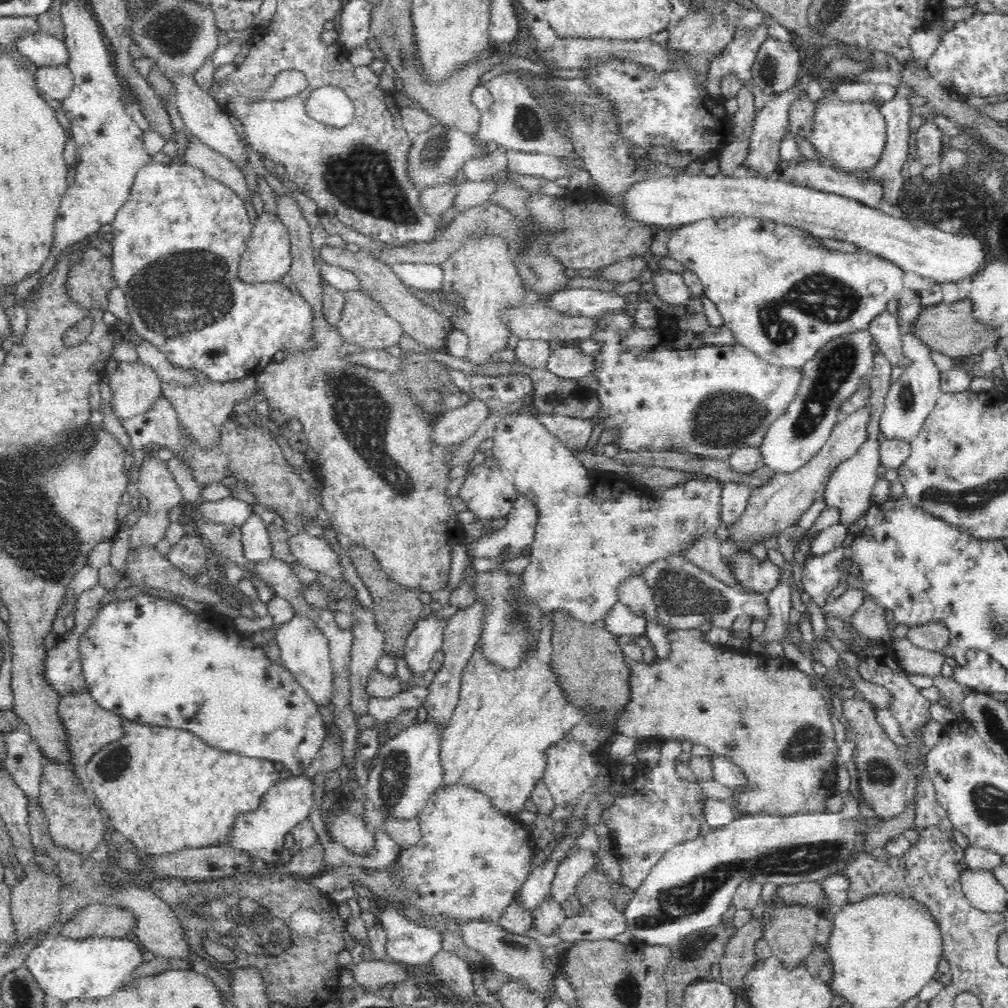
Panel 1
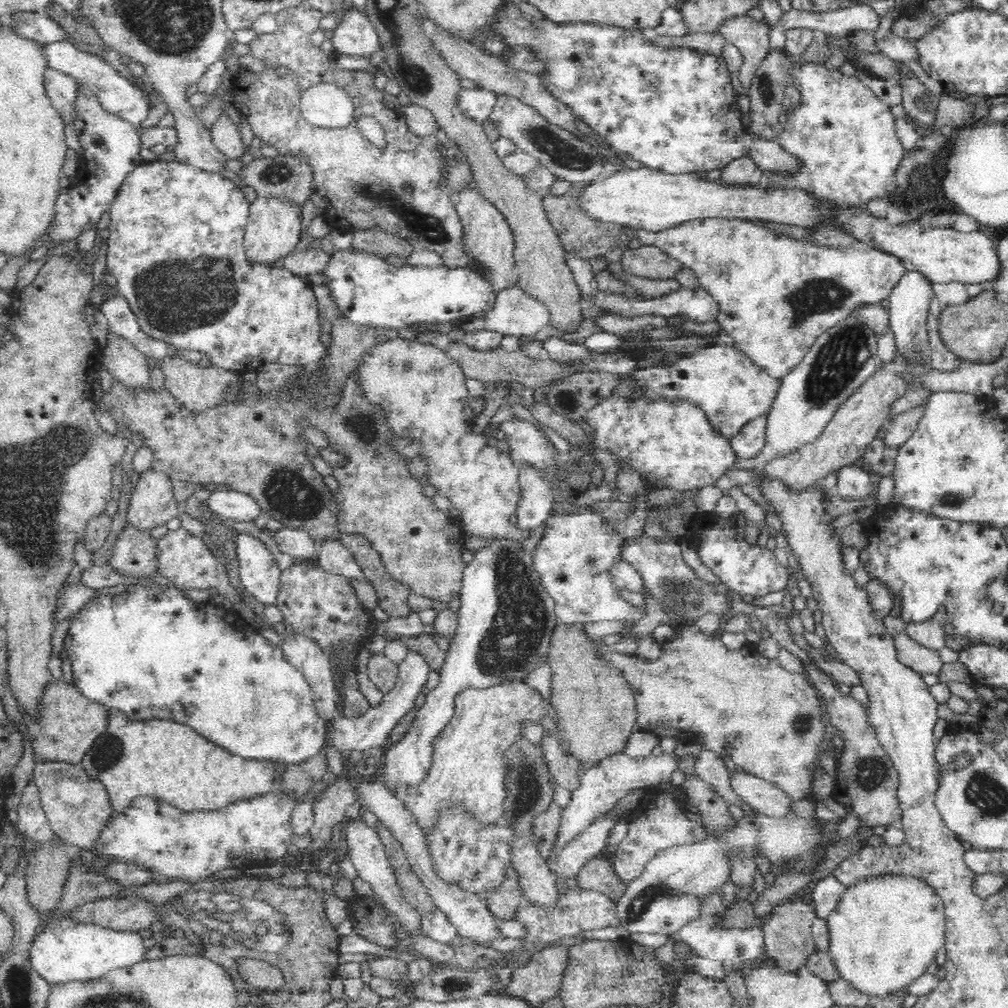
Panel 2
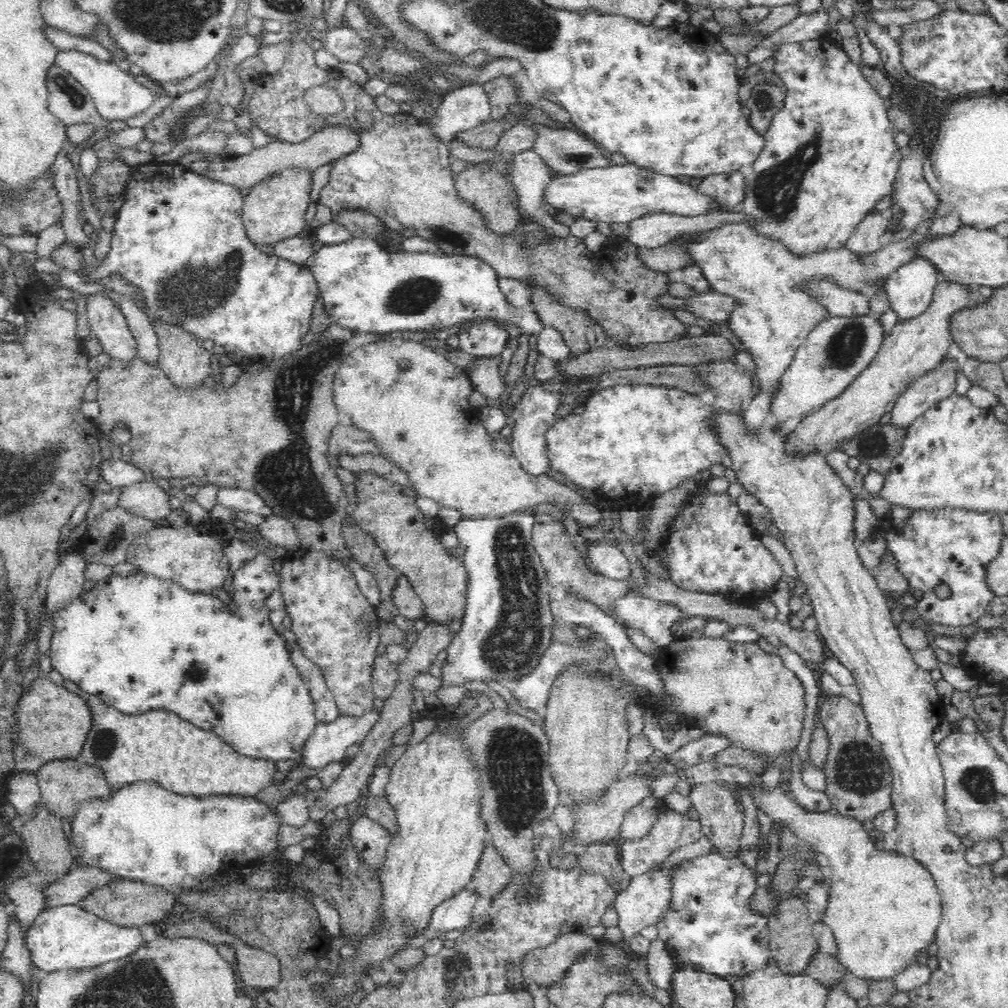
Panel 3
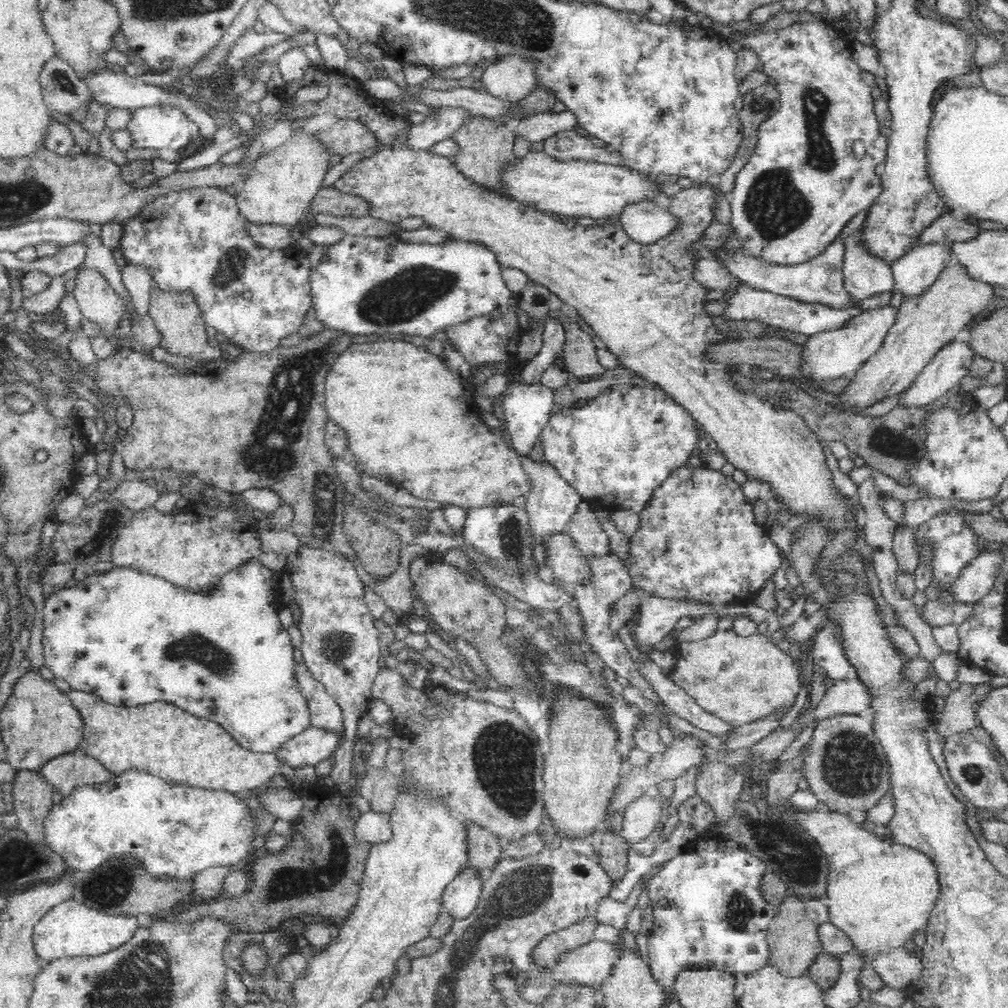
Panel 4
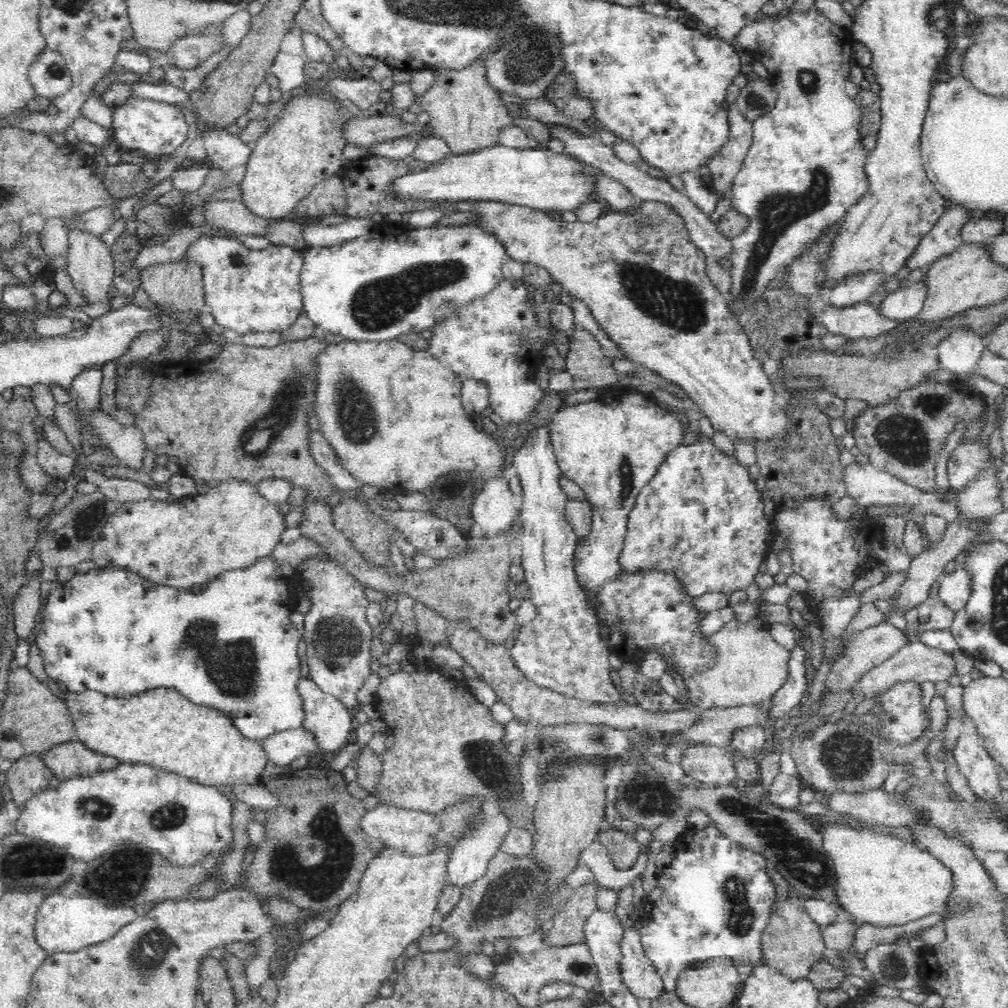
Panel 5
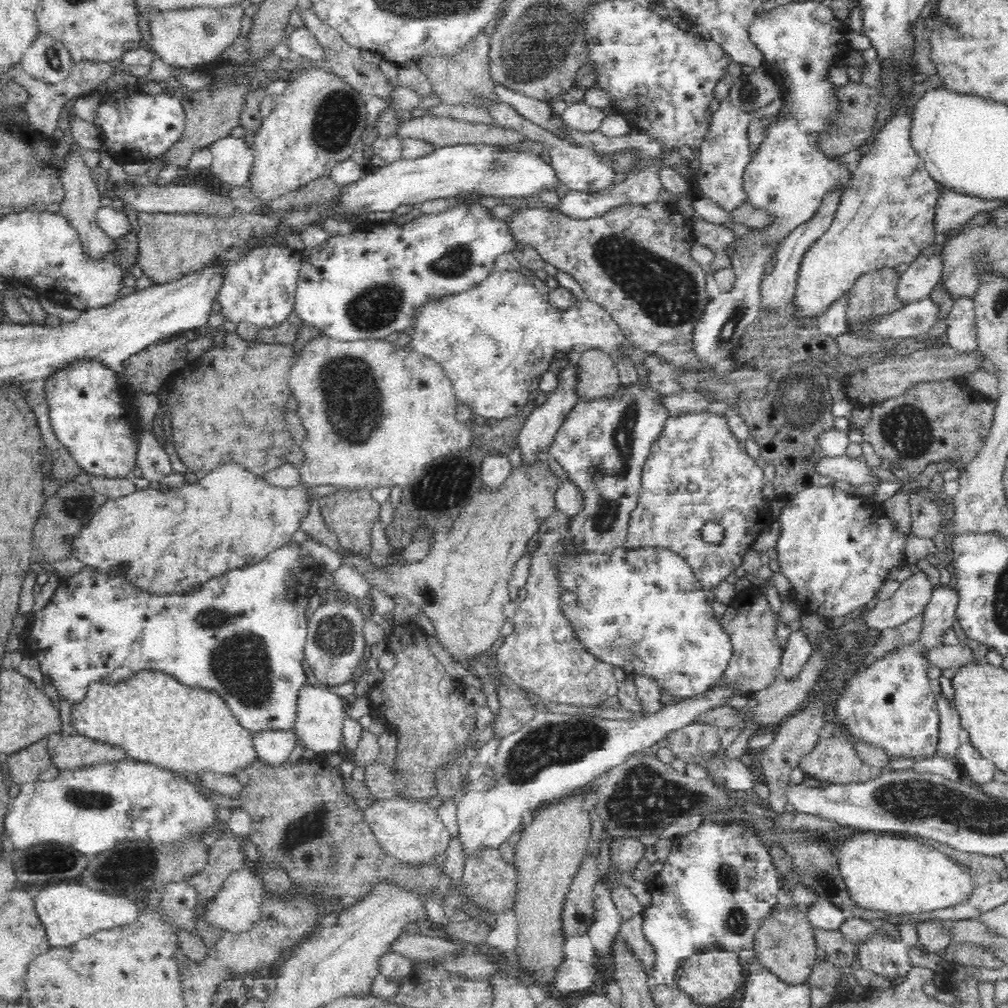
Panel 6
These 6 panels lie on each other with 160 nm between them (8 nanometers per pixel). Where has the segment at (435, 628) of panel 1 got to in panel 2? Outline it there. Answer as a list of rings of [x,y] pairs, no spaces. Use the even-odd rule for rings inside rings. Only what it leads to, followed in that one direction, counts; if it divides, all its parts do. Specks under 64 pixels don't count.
[[[409,650],[407,658],[398,665],[399,676],[395,688],[392,688],[378,706],[370,707],[362,716],[356,718],[334,718],[327,723],[325,735],[323,736],[323,750],[334,749],[340,755],[349,754],[352,751],[364,752],[368,748],[378,748],[385,744],[390,732],[398,722],[415,707],[416,698],[422,693],[422,689],[428,684],[428,674],[431,668],[425,662],[423,656]]]

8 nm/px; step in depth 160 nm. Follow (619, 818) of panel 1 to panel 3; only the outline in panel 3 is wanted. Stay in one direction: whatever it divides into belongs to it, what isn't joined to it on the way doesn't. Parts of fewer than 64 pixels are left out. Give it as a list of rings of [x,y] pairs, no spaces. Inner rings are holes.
[[[664,800],[660,802],[660,806],[662,807],[660,808],[660,814],[658,814],[658,820],[656,820],[652,832],[650,832],[646,838],[619,842],[622,868],[631,877],[637,877],[646,872],[650,872],[650,870],[653,870],[658,864],[662,864],[677,848],[685,844],[689,845],[698,842],[703,835],[702,832],[700,832],[700,821],[690,820],[687,815],[680,814],[677,810],[668,807],[664,803]]]

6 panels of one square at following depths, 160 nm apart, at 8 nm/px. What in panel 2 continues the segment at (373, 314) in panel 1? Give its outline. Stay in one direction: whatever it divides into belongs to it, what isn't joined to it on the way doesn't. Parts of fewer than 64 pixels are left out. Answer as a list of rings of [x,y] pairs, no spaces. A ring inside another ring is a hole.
[[[343,316],[333,322],[329,333],[332,340],[325,348],[323,357],[313,366],[300,366],[314,369],[316,378],[311,378],[314,371],[304,369],[289,380],[288,386],[276,391],[245,393],[235,402],[228,402],[224,398],[218,406],[195,411],[178,402],[178,399],[164,386],[158,390],[152,389],[150,383],[140,387],[129,387],[120,379],[114,378],[112,386],[103,394],[101,400],[106,404],[112,419],[116,421],[118,429],[130,428],[131,431],[140,432],[144,438],[143,446],[152,450],[151,470],[164,473],[172,482],[188,480],[194,483],[228,484],[228,488],[244,492],[256,499],[263,513],[268,514],[272,519],[279,520],[286,527],[305,530],[319,548],[326,540],[339,541],[342,532],[338,527],[340,502],[334,491],[324,484],[324,476],[314,468],[314,464],[310,464],[306,452],[310,444],[306,437],[306,429],[309,428],[312,406],[323,405],[329,410],[336,410],[338,402],[342,400],[344,382],[353,372],[359,356],[378,342],[391,341],[398,337],[396,329],[358,326]]]

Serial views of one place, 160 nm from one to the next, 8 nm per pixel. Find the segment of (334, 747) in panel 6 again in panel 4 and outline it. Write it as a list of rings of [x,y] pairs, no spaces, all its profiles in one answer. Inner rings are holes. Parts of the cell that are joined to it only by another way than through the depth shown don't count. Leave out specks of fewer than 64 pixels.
[[[303,662],[296,664],[295,678],[301,694],[307,700],[311,716],[310,726],[329,730],[334,734],[343,734],[344,715],[340,705],[326,691],[326,688],[312,677],[308,667]]]

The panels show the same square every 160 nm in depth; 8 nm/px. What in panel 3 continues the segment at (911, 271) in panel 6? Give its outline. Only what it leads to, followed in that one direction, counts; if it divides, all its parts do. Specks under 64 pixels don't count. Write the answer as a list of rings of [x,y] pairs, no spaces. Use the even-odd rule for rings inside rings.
[[[875,314],[856,315],[855,317],[828,316],[822,319],[796,349],[789,367],[778,382],[778,394],[771,400],[771,411],[778,420],[778,426],[782,426],[789,419],[804,420],[808,414],[820,410],[825,402],[831,401],[832,398],[836,398],[836,395],[843,393],[860,372],[870,366],[883,342],[884,328]]]

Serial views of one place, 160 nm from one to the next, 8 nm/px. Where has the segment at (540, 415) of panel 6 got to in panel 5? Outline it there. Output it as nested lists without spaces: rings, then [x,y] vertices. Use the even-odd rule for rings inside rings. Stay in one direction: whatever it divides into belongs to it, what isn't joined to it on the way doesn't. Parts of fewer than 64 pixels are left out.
[[[550,422],[540,423],[527,434],[521,447],[512,456],[511,471],[519,476],[523,488],[523,506],[518,516],[524,525],[521,534],[521,565],[525,571],[524,581],[529,589],[529,599],[536,606],[536,616],[534,620],[519,626],[520,634],[509,650],[509,658],[512,659],[516,671],[536,687],[578,700],[595,703],[616,702],[620,695],[610,676],[612,667],[608,663],[609,649],[597,634],[596,618],[587,605],[588,593],[580,586],[575,571],[578,535],[565,519],[564,503],[567,495],[560,487],[560,478],[563,475],[551,443]]]

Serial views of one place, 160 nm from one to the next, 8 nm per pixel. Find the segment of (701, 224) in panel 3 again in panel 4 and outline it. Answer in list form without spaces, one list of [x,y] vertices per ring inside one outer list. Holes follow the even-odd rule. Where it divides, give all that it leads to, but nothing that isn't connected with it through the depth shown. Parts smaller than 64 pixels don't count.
[[[651,200],[626,204],[620,214],[622,226],[632,240],[651,243],[667,235],[677,224],[668,209],[654,206]]]

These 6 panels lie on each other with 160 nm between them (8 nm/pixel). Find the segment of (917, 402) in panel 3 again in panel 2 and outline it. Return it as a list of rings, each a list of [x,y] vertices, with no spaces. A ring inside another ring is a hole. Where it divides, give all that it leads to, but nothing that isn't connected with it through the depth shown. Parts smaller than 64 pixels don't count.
[[[926,403],[914,405],[914,408],[892,416],[892,420],[888,420],[885,427],[884,443],[888,447],[898,447],[907,441],[913,432],[916,432],[919,421],[923,418],[926,411]]]

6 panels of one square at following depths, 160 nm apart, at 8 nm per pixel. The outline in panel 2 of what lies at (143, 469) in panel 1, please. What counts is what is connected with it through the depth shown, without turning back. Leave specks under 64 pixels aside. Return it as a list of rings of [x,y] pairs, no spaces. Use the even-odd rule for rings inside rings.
[[[148,469],[135,480],[129,498],[127,522],[142,530],[152,530],[178,516],[178,505],[172,492],[172,481],[164,474]]]

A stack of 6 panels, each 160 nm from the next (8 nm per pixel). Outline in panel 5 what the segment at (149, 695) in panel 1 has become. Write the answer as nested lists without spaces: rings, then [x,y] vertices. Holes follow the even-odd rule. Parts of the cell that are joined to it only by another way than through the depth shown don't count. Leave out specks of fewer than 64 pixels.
[[[270,555],[260,558],[258,562],[252,563],[252,566],[248,565],[243,569],[229,570],[219,574],[207,582],[206,588],[198,593],[152,584],[145,581],[139,574],[124,567],[94,567],[85,573],[76,573],[70,580],[63,583],[63,586],[50,591],[44,610],[44,624],[38,630],[38,636],[35,640],[36,648],[40,650],[40,656],[42,656],[43,666],[48,677],[58,683],[64,683],[68,687],[68,692],[72,694],[80,694],[86,690],[98,690],[107,695],[128,697],[153,687],[176,688],[185,697],[192,699],[192,702],[220,709],[232,718],[244,737],[261,742],[271,734],[300,727],[304,718],[302,697],[297,692],[302,674],[298,646],[300,646],[303,635],[300,630],[296,630],[296,627],[292,626],[290,616],[292,616],[292,612],[295,612],[295,607],[300,599],[298,596],[300,586],[306,586],[305,578],[294,565],[285,562],[279,563]]]

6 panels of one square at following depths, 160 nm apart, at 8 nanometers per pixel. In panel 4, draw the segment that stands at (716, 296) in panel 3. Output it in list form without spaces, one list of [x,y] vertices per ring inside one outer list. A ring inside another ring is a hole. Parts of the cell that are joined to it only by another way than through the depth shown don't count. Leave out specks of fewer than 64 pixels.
[[[742,283],[737,286],[736,292],[727,300],[727,314],[733,320],[759,320],[760,322],[772,325],[776,328],[783,328],[794,332],[801,332],[808,336],[828,330],[840,330],[856,316],[864,314],[866,309],[860,306],[834,308],[820,303],[800,302],[792,297],[776,294],[770,291],[754,289],[744,286]]]

